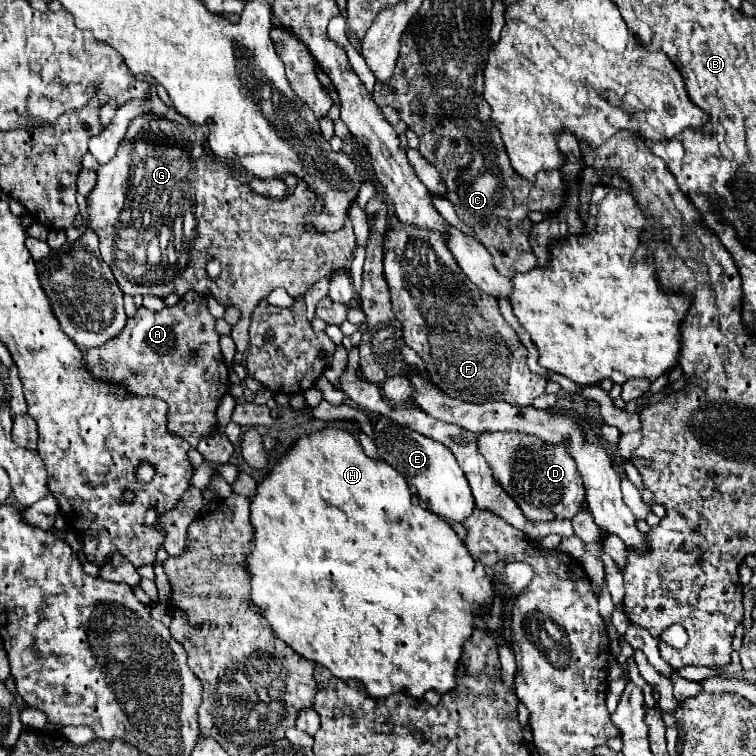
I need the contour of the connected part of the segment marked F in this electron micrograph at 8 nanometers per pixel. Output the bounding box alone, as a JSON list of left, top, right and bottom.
[384,222,548,406]

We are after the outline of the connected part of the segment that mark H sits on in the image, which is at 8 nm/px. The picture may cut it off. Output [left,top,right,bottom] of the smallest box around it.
[246,426,494,698]

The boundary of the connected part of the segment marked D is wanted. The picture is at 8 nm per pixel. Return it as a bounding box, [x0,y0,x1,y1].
[478,432,586,520]

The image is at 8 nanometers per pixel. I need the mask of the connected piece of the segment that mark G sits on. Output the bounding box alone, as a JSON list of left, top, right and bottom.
[88,116,356,352]

